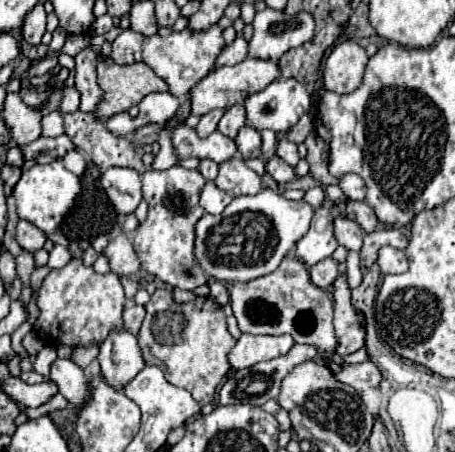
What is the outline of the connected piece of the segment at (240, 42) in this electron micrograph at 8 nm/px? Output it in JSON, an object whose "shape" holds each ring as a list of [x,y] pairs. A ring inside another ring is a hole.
{"shape":[[[238,18],[238,20],[234,22],[234,28],[236,28],[236,40],[234,40],[230,46],[226,46],[226,48],[222,50],[222,54],[218,56],[216,66],[238,64],[238,62],[242,62],[242,60],[246,58],[246,54],[248,54],[248,42],[246,42],[244,36],[242,36],[242,30],[244,30],[242,18]]]}

